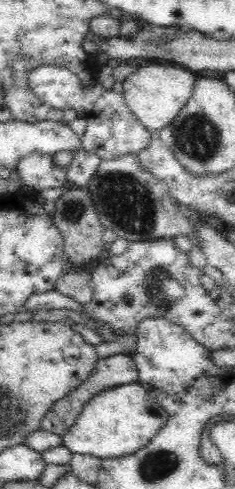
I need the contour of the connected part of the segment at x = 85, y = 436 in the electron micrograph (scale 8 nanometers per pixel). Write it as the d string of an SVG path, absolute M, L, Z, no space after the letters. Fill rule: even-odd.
M122 383L91 396L69 430L61 434L61 444L72 453L92 454L97 458L125 456L145 446L169 418L168 412L149 397L149 391L141 383Z

